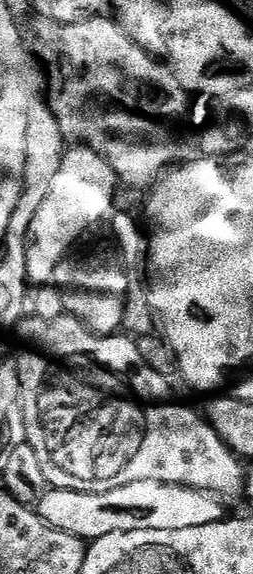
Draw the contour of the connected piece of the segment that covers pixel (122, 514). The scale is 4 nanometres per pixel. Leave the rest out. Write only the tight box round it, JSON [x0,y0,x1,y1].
[37,480,225,540]

